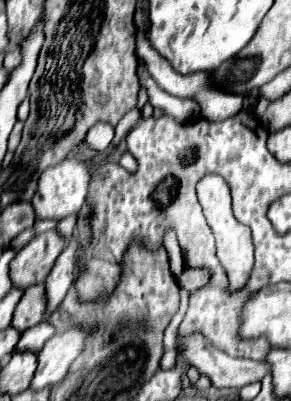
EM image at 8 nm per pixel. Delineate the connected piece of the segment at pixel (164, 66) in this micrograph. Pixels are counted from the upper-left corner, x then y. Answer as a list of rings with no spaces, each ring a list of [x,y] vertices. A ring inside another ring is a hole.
[[[138,34],[136,38],[136,55],[146,61],[146,67],[148,67],[148,73],[152,75],[152,79],[158,83],[160,79],[160,89],[168,91],[170,95],[176,95],[176,97],[188,97],[188,99],[194,99],[198,105],[200,105],[200,111],[202,111],[202,117],[210,119],[210,121],[222,121],[222,119],[228,119],[232,115],[236,115],[240,109],[242,109],[242,95],[234,95],[234,93],[226,93],[226,91],[220,91],[220,89],[214,89],[210,85],[210,73],[190,73],[190,75],[178,75],[176,71],[172,71],[172,67],[168,65],[168,61],[162,61],[162,55],[150,45],[150,41],[145,39],[144,35]]]

